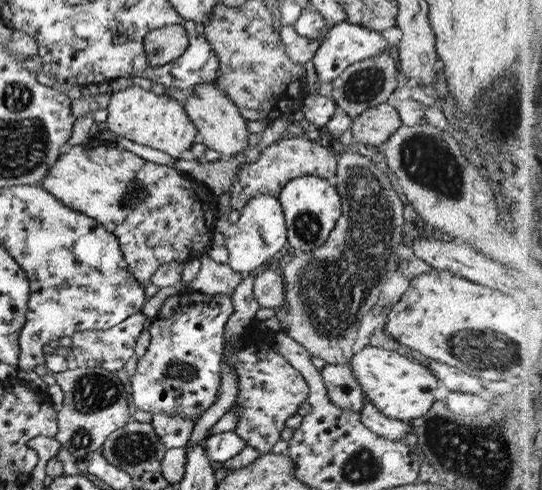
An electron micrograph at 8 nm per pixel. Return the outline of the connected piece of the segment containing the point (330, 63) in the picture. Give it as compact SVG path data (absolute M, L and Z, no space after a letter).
M344 20L327 30L318 48L311 58L313 68L318 80L322 83L334 80L346 67L353 62L389 50L390 46L380 34L380 31L364 28Z

